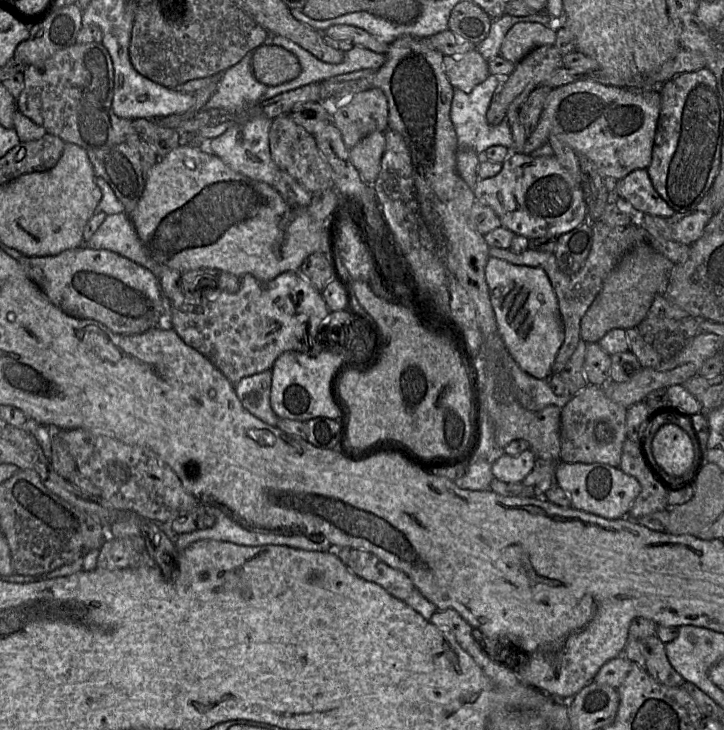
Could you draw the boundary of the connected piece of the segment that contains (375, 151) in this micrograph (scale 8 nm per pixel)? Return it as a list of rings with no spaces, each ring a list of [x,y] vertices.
[[[383,132],[367,135],[349,150],[350,160],[365,183],[373,185],[375,182],[384,150]]]

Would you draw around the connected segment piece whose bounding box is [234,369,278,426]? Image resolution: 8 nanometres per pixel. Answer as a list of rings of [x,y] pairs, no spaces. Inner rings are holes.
[[[267,369],[242,378],[234,389],[242,405],[251,414],[269,425],[277,426],[278,417],[270,405],[271,384],[272,371]]]

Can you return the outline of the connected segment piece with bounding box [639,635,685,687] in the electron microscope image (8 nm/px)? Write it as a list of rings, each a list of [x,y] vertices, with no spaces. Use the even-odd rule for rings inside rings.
[[[656,635],[639,640],[639,644],[645,658],[646,670],[656,682],[668,687],[683,685],[684,678],[670,664],[665,644]]]

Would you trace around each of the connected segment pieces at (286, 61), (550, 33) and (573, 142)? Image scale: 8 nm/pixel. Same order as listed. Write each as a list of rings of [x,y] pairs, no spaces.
[[[267,43],[253,51],[251,67],[257,81],[269,87],[289,82],[301,72],[301,66],[294,54]]]
[[[516,23],[506,34],[500,55],[517,64],[532,50],[543,45],[553,45],[556,40],[556,27],[540,23]]]
[[[588,79],[578,80],[551,90],[538,124],[527,137],[520,153],[529,155],[547,144],[551,136],[555,136],[577,154],[587,157],[605,179],[617,181],[636,169],[647,169],[650,165],[660,107],[660,87],[631,89],[605,85]]]

